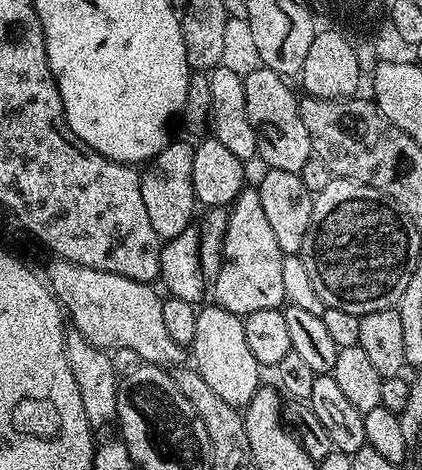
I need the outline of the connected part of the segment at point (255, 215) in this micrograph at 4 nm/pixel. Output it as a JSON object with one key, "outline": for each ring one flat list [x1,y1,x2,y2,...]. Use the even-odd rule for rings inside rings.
{"outline":[[243,189,229,208,230,220,224,233,220,273,212,281,217,306,243,317,260,309,281,308,286,303,282,280,282,250,276,245,257,190]]}

